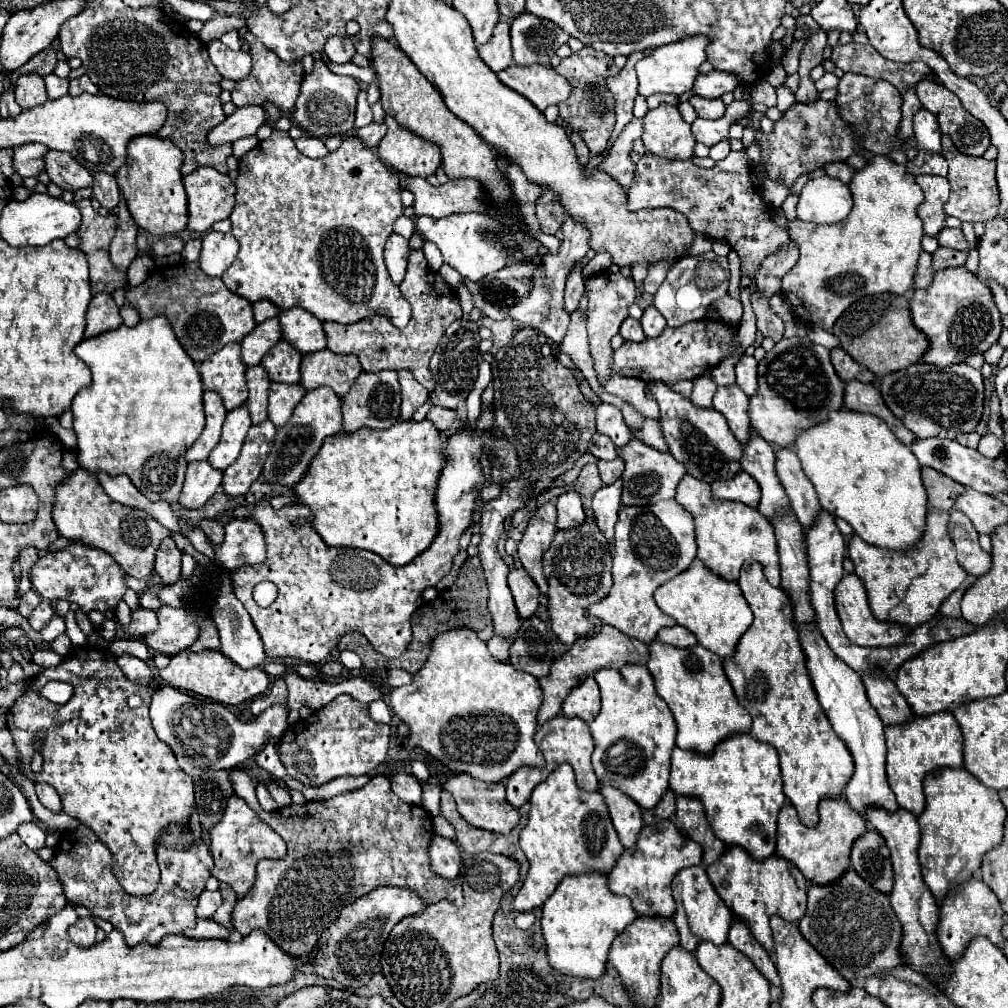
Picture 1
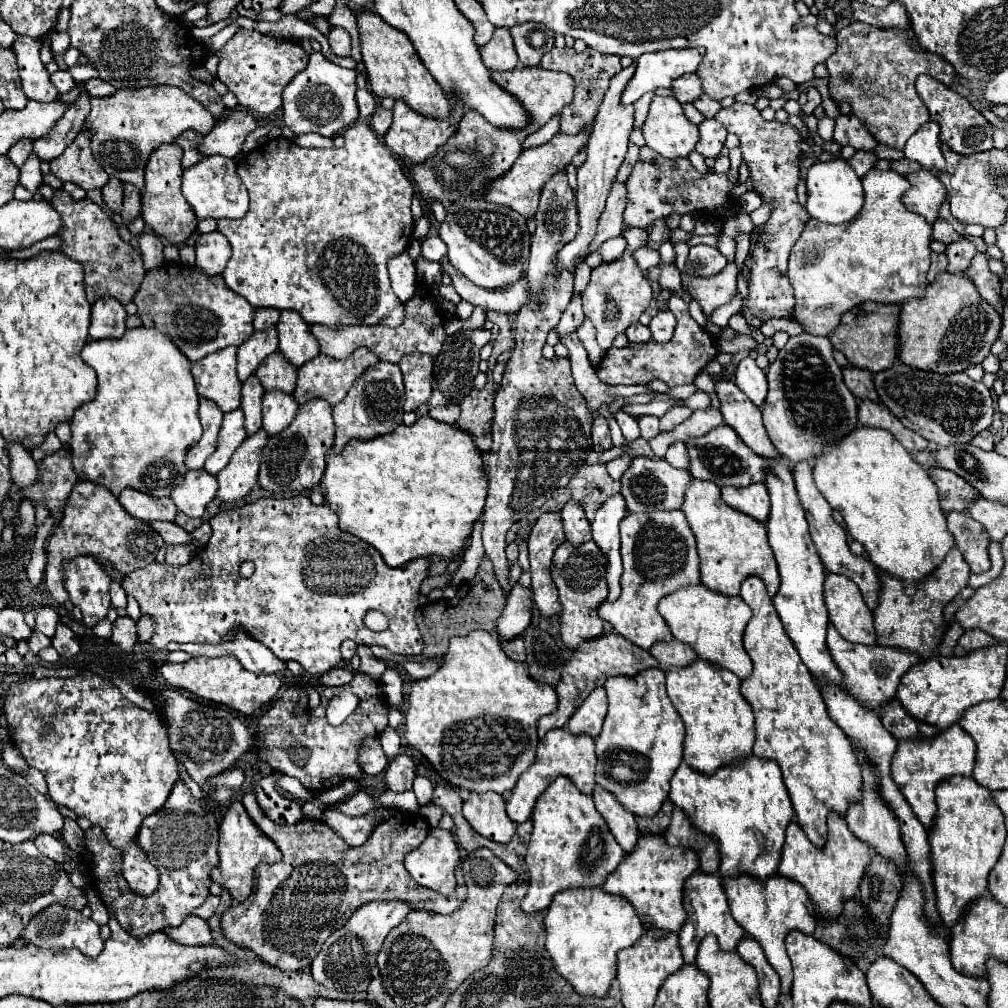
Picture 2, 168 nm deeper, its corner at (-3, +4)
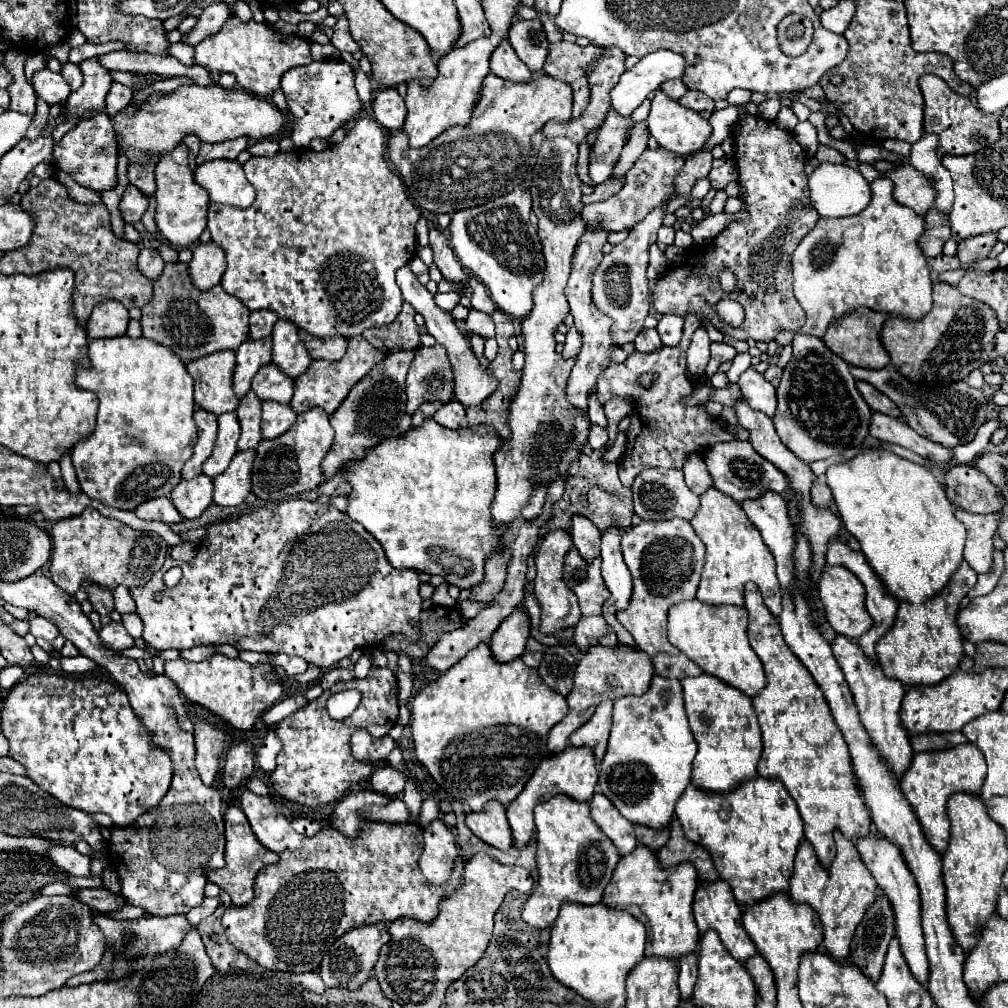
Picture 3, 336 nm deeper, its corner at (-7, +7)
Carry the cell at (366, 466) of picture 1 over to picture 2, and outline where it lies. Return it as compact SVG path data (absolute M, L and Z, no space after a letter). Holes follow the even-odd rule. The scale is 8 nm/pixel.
M428 415L418 417L418 421L414 425L400 425L396 427L396 431L382 435L382 439L374 439L372 443L356 443L356 439L352 443L348 443L348 447L344 447L344 451L340 455L328 455L328 463L326 463L326 473L322 479L322 487L326 489L326 503L330 505L332 511L336 511L338 519L340 519L340 529L348 531L364 541L368 541L370 545L374 545L380 555L384 557L388 567L400 567L416 557L440 557L440 559L448 559L454 561L462 555L464 545L472 533L474 523L480 519L480 513L484 509L484 501L486 501L486 491L488 491L488 481L486 481L486 471L484 471L484 461L482 461L482 451L474 445L474 439L468 431L454 427L454 425L440 425L434 419L430 419Z

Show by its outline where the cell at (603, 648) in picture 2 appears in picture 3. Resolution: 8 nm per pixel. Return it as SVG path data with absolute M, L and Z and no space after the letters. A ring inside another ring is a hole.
M596 644L592 648L588 648L588 652L584 654L584 658L578 662L576 666L576 674L574 674L574 686L572 692L568 692L566 700L568 700L568 716L564 716L564 720L560 720L560 724L554 724L548 732L548 750L550 752L560 752L568 746L568 736L580 728L584 722L588 722L588 718L592 716L594 708L610 698L618 698L618 696L626 696L626 694L644 694L650 686L654 672L652 672L652 658L648 658L646 652L632 648L632 646L624 646L618 644L614 648L610 646L602 646Z

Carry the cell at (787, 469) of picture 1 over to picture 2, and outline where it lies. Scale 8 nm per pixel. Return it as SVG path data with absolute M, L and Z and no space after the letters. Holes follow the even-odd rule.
M808 461L796 463L792 473L794 473L794 481L796 481L796 491L798 491L800 503L802 503L804 511L806 511L806 521L808 521L808 527L810 527L810 537L812 537L812 541L816 545L816 551L818 551L826 571L828 573L838 573L838 575L844 575L844 577L852 579L860 587L868 609L874 611L876 605L878 605L878 593L880 593L878 569L874 567L874 563L868 557L862 557L862 555L858 557L858 555L854 555L850 551L848 541L846 541L846 531L832 519L832 507L828 505L824 495L816 489L814 477L812 477L812 467L808 465Z

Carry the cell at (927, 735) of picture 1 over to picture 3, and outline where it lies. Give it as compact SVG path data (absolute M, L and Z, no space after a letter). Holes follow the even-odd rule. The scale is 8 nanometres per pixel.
M958 744L948 750L932 750L932 752L918 752L912 758L910 768L900 778L900 788L908 802L912 804L916 816L920 818L922 832L926 834L928 842L936 846L942 854L948 846L948 814L946 814L946 800L956 792L972 792L980 794L982 782L987 772L985 759L980 756L980 748L974 744Z

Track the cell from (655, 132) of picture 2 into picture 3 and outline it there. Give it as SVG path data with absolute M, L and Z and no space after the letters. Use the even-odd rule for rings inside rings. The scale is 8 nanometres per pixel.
M656 90L654 98L652 98L652 108L648 114L648 128L652 138L666 150L678 154L678 156L688 156L692 152L696 152L698 148L702 148L712 132L708 120L704 120L698 112L684 108L682 104L674 102L672 98L668 98L662 90Z

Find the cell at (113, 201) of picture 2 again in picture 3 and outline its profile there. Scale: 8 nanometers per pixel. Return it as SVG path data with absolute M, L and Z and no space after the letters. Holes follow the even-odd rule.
M126 186L120 200L120 212L124 222L128 224L140 222L146 208L148 208L148 196L144 196L136 186Z

